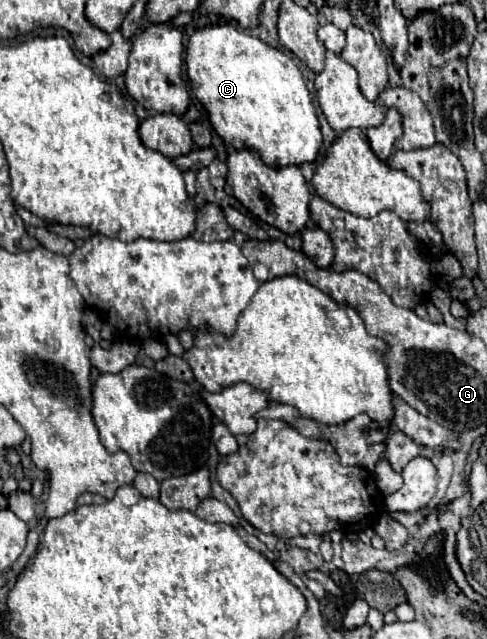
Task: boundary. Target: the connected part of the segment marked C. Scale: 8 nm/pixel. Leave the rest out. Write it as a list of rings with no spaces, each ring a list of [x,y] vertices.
[[[231,24],[195,30],[187,42],[187,78],[209,114],[213,130],[231,148],[255,148],[265,164],[313,162],[323,136],[299,66],[283,50],[241,34]]]

